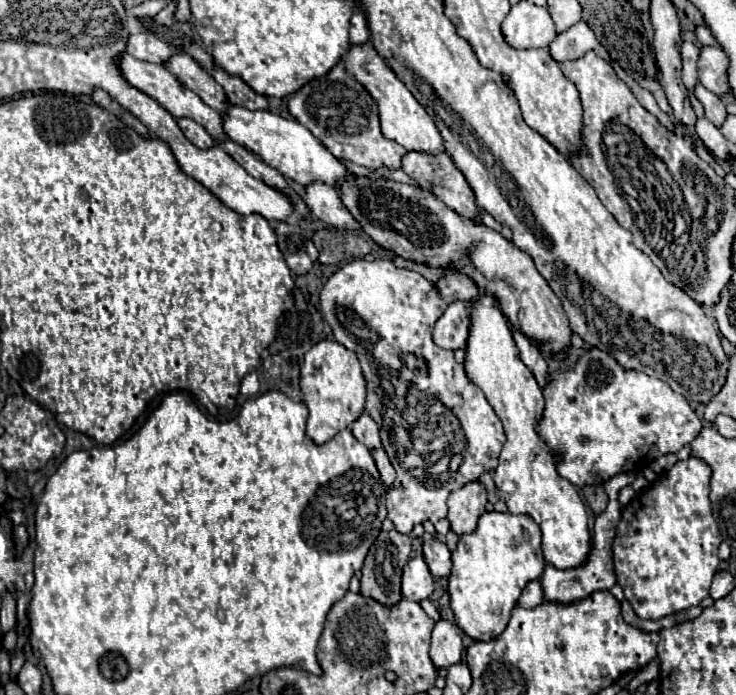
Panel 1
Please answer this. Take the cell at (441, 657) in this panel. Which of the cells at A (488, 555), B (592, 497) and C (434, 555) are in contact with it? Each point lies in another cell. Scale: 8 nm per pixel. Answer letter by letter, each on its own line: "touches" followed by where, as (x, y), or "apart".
A: touches (459, 627)
B: apart
C: apart

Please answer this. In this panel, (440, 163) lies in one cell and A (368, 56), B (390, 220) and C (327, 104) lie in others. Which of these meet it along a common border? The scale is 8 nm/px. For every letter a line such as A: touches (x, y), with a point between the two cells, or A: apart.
A: touches (427, 153)
B: touches (447, 204)
C: touches (402, 160)

